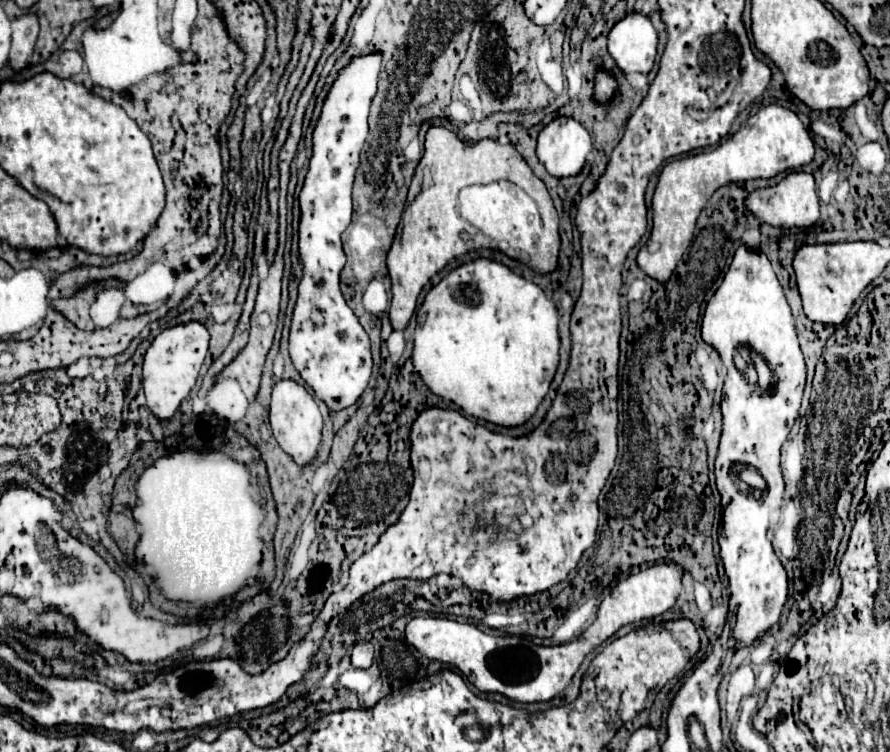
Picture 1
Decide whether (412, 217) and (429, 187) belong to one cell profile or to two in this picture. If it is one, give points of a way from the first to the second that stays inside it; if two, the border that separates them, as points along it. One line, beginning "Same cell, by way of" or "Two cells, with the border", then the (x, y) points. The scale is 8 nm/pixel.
Same cell, by way of (421, 203)

